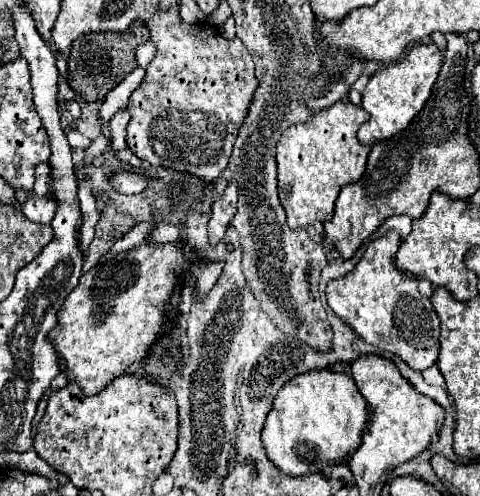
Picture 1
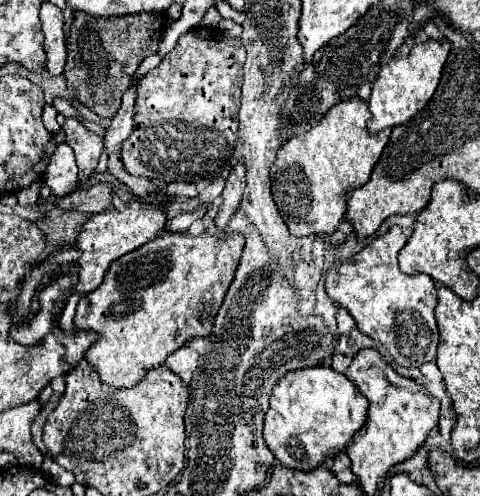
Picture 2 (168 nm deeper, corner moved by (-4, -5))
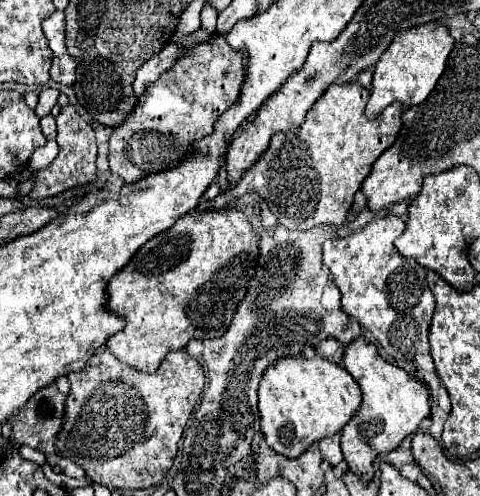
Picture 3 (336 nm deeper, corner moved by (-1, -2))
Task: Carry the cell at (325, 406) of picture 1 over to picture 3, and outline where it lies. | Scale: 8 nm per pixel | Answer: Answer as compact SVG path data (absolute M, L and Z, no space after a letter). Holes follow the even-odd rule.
M281 358L273 366L269 366L263 374L263 380L259 384L259 414L261 414L261 430L265 434L265 440L269 448L273 448L277 454L285 458L299 458L311 444L335 436L343 430L343 426L353 418L353 412L361 406L361 390L357 382L345 372L345 368L323 360L323 358Z

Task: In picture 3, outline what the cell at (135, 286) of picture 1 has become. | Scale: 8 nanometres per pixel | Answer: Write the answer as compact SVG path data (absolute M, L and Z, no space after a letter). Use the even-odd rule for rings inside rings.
M215 210L215 212L193 212L193 214L189 212L189 214L185 214L183 218L179 218L179 220L175 222L175 226L171 226L169 230L165 230L165 232L153 236L145 246L141 246L141 248L137 250L137 254L129 260L129 264L123 266L121 272L117 272L117 274L109 280L109 284L107 284L107 310L109 310L111 314L117 314L119 318L125 320L125 330L117 332L115 336L111 336L111 338L107 340L107 350L109 350L115 358L119 358L121 362L125 362L127 366L133 366L135 370L153 374L153 372L157 370L157 366L161 364L161 360L167 356L167 352L185 348L187 342L193 340L193 338L219 338L219 336L227 330L227 326L229 326L229 322L231 322L231 316L233 316L233 312L235 312L235 306L237 306L237 304L243 300L243 296L245 296L245 286L247 286L249 276L253 274L253 268L255 268L255 262L257 262L257 240L259 240L259 236L253 232L249 220L245 218L245 214L243 214L241 210Z

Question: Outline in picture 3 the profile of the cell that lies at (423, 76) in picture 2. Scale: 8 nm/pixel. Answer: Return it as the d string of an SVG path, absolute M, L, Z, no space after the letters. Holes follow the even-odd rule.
M427 22L423 26L415 26L411 30L397 34L397 38L391 42L391 46L383 52L383 56L375 64L371 98L367 102L365 116L377 118L393 102L399 102L403 108L421 104L431 94L439 76L443 74L453 44L455 44L453 36L439 22Z

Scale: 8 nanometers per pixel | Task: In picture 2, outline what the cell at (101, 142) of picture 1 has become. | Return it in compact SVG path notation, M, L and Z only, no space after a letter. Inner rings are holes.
M138 79L132 81L132 85L126 89L122 97L122 107L118 109L116 117L112 119L108 131L106 131L106 149L108 153L118 153L122 141L132 133L134 129L134 103L136 103L136 89L138 89Z

